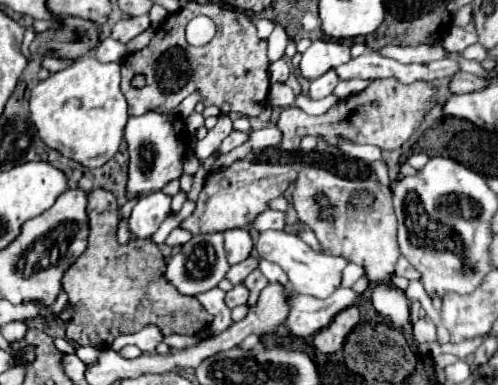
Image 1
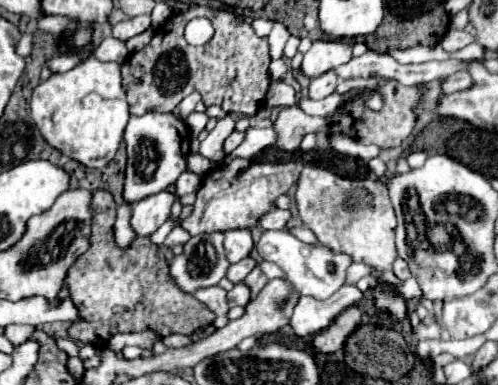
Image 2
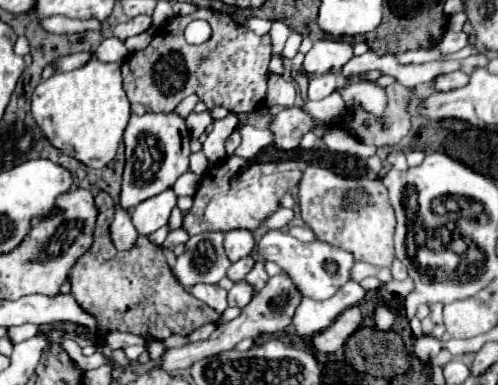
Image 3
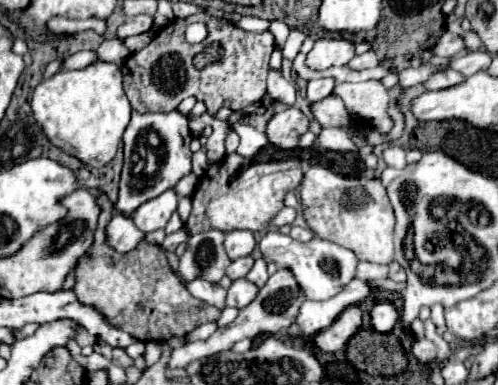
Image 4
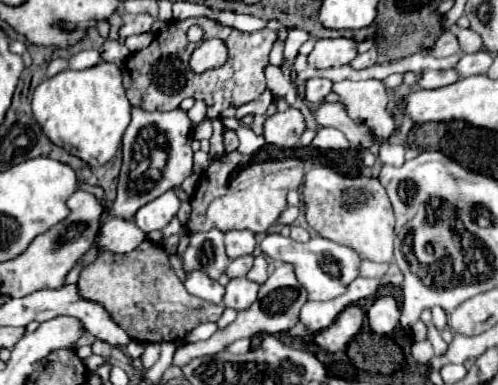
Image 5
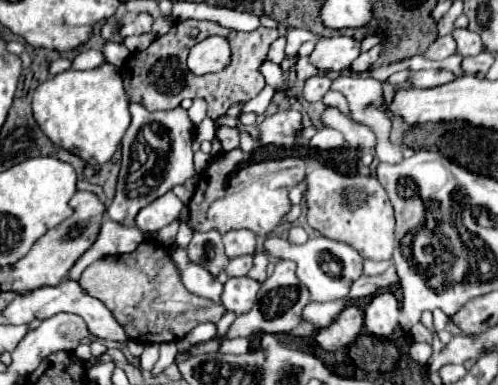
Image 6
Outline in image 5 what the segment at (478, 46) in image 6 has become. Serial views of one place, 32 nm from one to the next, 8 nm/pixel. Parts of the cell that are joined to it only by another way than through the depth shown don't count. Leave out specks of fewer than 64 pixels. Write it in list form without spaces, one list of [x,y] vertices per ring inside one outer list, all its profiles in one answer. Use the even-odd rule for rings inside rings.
[[[460,30],[456,36],[458,36],[460,46],[462,46],[462,50],[466,54],[472,54],[472,52],[482,50],[482,40],[480,40],[480,36],[476,32],[472,32],[472,30]]]

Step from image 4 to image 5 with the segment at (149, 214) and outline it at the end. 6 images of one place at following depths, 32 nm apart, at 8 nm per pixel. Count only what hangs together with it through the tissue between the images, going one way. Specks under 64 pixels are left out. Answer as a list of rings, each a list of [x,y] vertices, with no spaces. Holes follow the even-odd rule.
[[[168,190],[162,196],[158,196],[156,200],[144,204],[136,212],[134,222],[146,234],[154,232],[154,230],[162,230],[172,220],[172,216],[178,212],[178,208],[180,208],[178,196],[174,194],[174,190]]]

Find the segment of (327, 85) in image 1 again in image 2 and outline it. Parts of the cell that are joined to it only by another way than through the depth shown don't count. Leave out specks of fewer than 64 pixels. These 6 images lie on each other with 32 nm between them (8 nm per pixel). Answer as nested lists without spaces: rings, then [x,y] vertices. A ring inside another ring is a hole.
[[[334,70],[318,76],[318,78],[312,78],[310,80],[310,98],[312,100],[320,100],[320,98],[326,98],[328,94],[334,92],[334,88],[338,86],[340,78],[336,76]]]

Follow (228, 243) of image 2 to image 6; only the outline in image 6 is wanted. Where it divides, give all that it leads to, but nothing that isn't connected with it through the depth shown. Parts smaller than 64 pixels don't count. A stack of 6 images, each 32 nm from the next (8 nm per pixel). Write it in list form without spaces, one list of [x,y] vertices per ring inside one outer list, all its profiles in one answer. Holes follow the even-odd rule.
[[[232,230],[224,234],[226,256],[236,258],[244,254],[254,254],[256,250],[256,234],[252,230]]]

